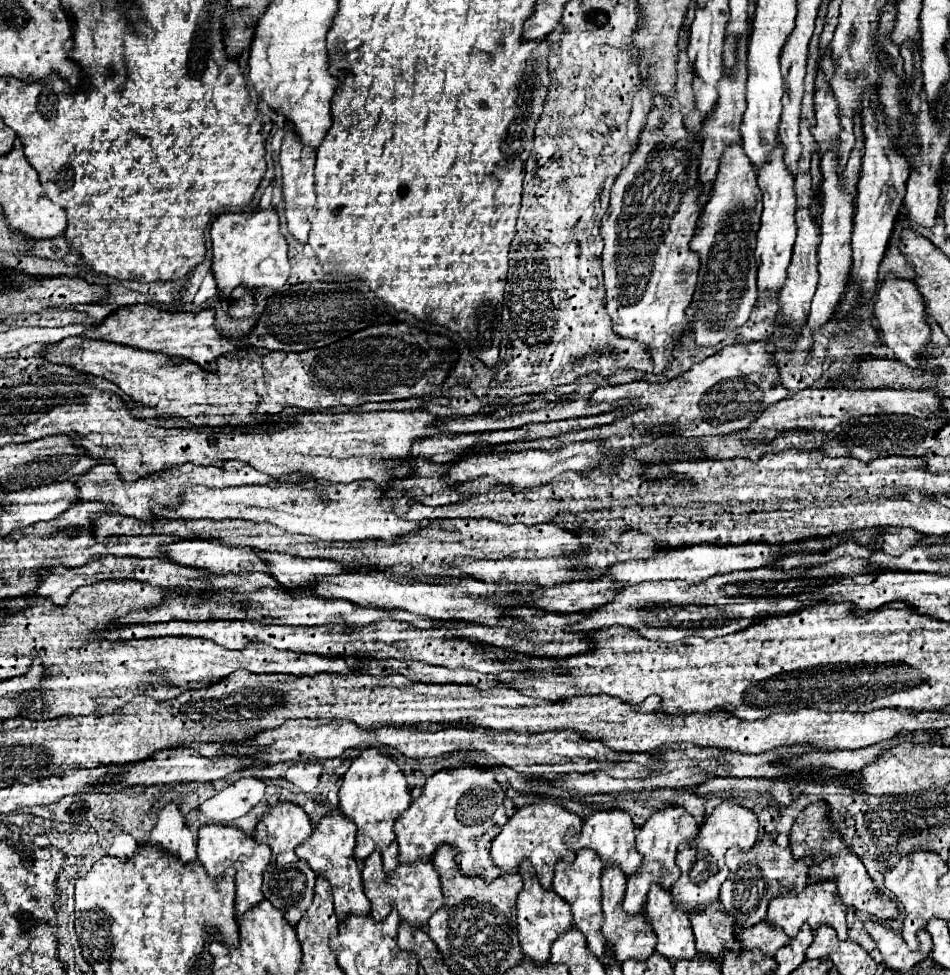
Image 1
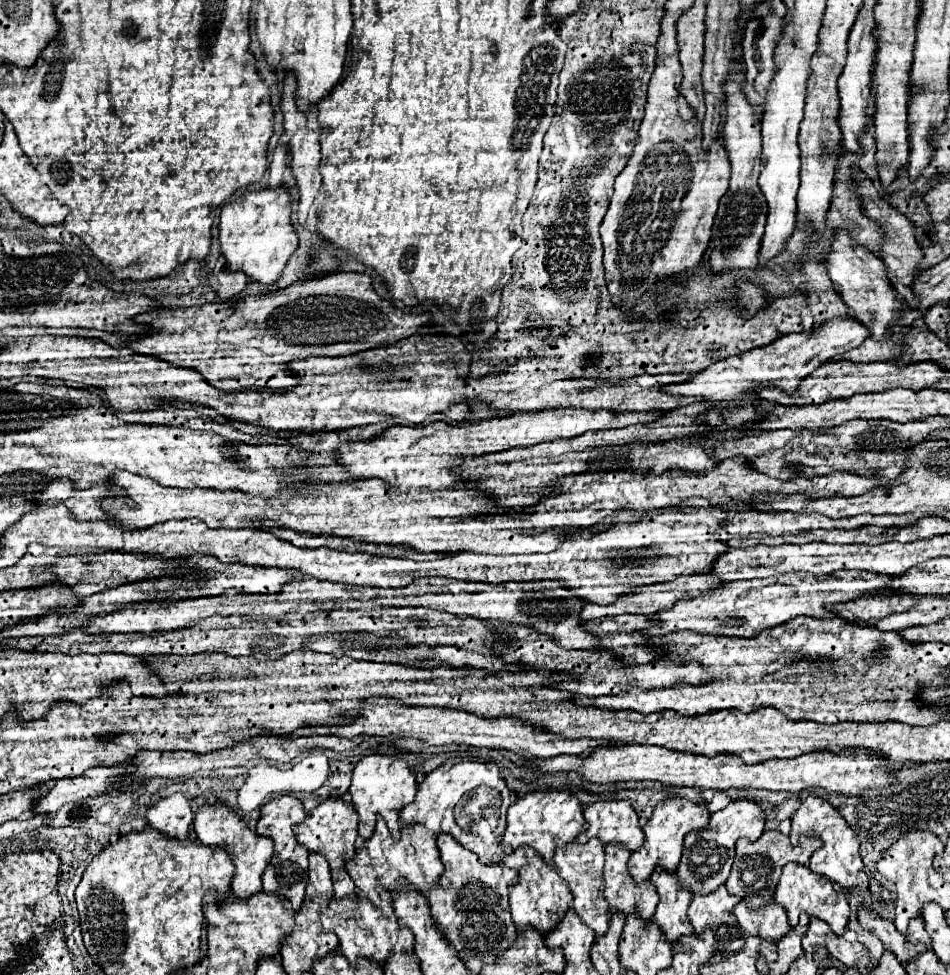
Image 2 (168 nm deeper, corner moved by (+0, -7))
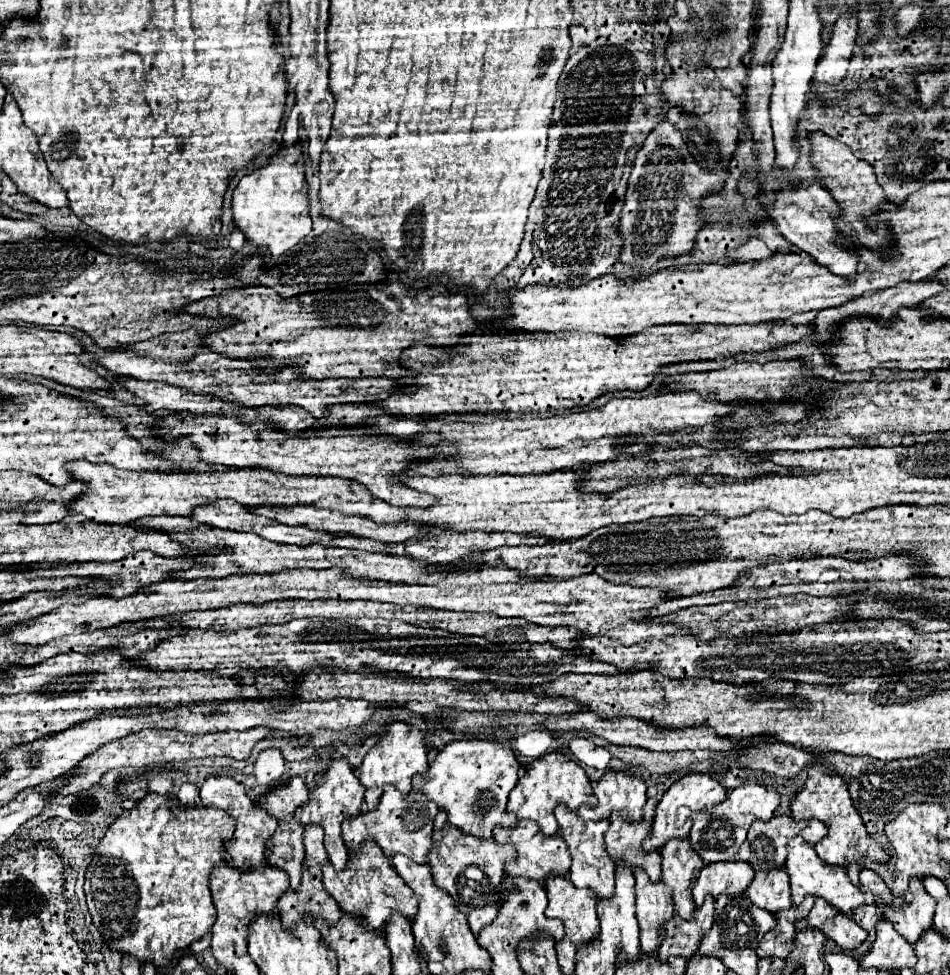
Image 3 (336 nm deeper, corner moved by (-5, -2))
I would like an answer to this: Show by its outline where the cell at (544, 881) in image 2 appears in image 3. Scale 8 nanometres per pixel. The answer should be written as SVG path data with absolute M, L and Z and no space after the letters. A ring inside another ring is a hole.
M527 820L527 822L517 822L515 828L511 830L495 830L495 840L501 846L511 844L517 850L517 858L507 862L507 874L511 878L529 878L529 880L537 880L541 886L545 886L545 880L549 876L561 876L567 878L569 876L569 868L571 868L571 856L567 850L567 844L555 836L555 838L543 838L539 826L535 826L535 822Z

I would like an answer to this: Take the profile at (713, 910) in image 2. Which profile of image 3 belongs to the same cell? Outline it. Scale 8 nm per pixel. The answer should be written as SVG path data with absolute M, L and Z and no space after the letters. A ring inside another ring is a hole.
M717 862L715 866L705 866L693 886L695 906L701 906L707 896L719 898L721 894L743 894L751 884L753 874L755 872L747 862Z

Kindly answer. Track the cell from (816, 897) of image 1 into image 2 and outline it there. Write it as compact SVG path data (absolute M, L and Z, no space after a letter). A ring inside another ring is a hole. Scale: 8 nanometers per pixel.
M788 863L784 867L784 871L780 875L780 881L778 881L778 887L776 887L774 901L784 905L786 913L788 913L788 919L790 919L790 925L798 925L798 915L802 911L806 911L808 915L814 915L814 917L826 921L836 935L844 935L844 929L848 925L848 917L850 917L846 891L838 883L830 881L828 877L810 871L810 867L806 867L806 865Z

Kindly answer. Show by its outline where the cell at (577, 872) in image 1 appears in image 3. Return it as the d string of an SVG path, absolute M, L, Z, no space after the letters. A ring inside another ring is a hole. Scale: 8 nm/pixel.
M557 806L555 818L559 824L559 836L567 842L573 864L569 870L569 880L577 888L589 888L597 898L609 900L613 896L613 886L615 886L615 864L611 858L607 858L605 852L605 832L609 828L609 820L599 820L599 822L583 822L577 812L565 810L565 806Z

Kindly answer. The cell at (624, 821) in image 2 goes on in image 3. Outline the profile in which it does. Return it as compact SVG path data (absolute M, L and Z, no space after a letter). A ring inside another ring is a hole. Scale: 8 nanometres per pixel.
M607 772L595 786L593 794L597 796L599 804L595 808L581 806L577 814L587 820L603 820L615 812L627 812L631 824L643 822L641 808L647 802L645 796L645 782L641 778L629 776L625 772Z

